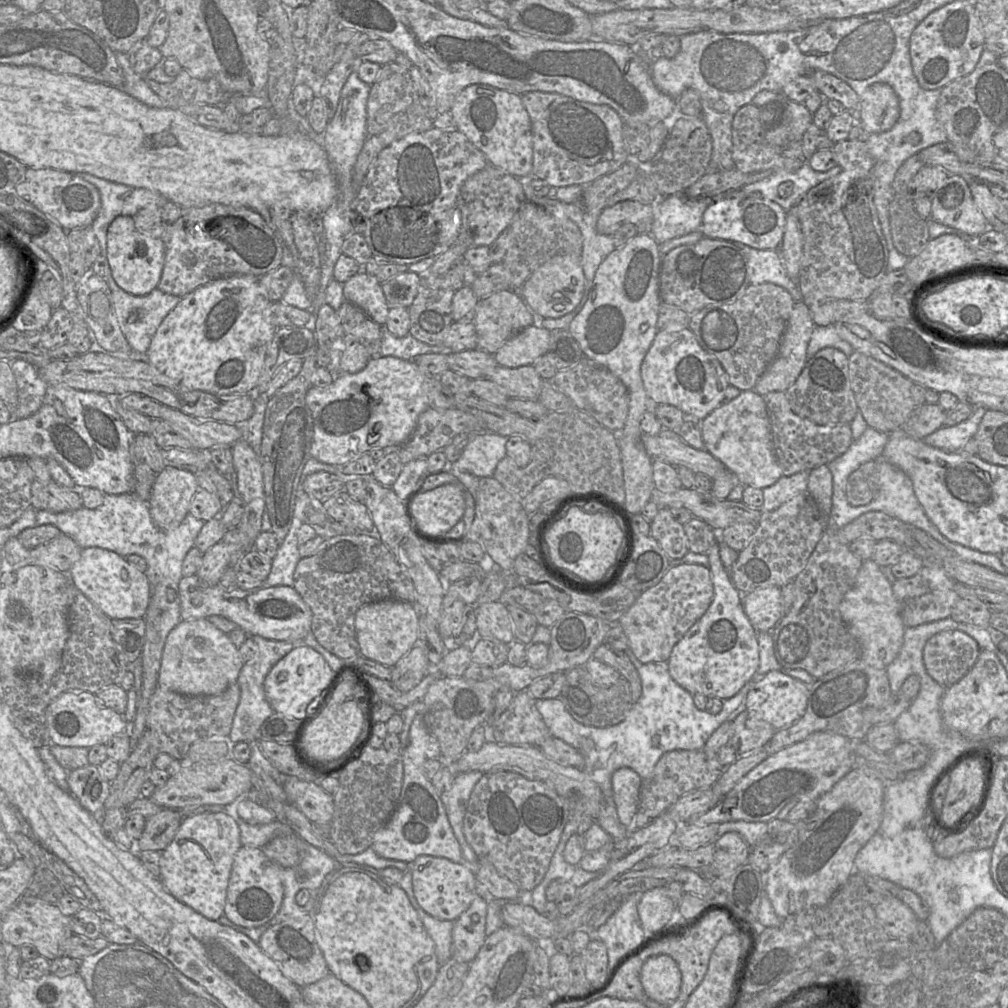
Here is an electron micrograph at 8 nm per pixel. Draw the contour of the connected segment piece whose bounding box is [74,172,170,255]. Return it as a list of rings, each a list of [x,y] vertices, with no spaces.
[[[87,172],[74,173],[94,185],[100,194],[100,210],[91,224],[91,228],[99,242],[101,252],[107,254],[107,230],[117,216],[133,217],[139,210],[149,204],[162,206],[170,202],[161,194],[147,189],[127,186],[96,177]]]

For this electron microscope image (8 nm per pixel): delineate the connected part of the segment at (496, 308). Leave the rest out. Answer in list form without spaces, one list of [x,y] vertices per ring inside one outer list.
[[[501,290],[479,299],[474,324],[478,349],[494,355],[513,335],[533,326],[533,313],[520,293]]]

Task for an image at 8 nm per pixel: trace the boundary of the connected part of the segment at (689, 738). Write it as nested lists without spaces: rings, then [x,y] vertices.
[[[629,648],[625,652],[639,673],[642,694],[619,724],[605,728],[586,726],[571,716],[560,697],[535,700],[536,708],[551,736],[563,740],[583,754],[583,769],[598,784],[603,794],[601,810],[596,821],[613,840],[622,840],[635,829],[626,827],[619,821],[613,800],[612,774],[619,768],[628,767],[635,770],[644,780],[650,776],[663,754],[674,750],[703,749],[713,732],[730,720],[730,716],[744,704],[754,682],[747,683],[735,696],[723,700],[723,708],[718,714],[711,714],[696,707],[693,695],[671,677],[667,662],[644,664]]]

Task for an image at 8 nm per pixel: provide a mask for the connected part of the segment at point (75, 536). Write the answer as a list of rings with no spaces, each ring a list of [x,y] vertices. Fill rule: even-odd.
[[[134,493],[105,495],[103,503],[94,509],[82,507],[65,512],[36,510],[37,526],[53,525],[62,534],[71,537],[81,548],[101,547],[123,557],[137,554],[145,559],[145,574],[150,583],[150,603],[144,619],[150,621],[157,630],[155,661],[159,661],[160,667],[166,639],[182,621],[179,597],[179,582],[183,577],[182,563],[188,551],[195,546],[204,523],[204,520],[188,514],[175,528],[162,530],[154,524],[148,502]]]

